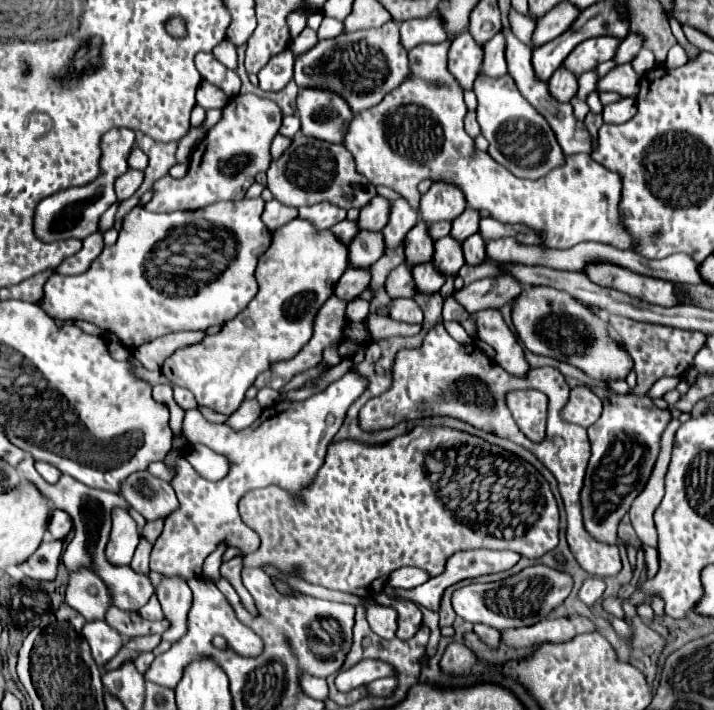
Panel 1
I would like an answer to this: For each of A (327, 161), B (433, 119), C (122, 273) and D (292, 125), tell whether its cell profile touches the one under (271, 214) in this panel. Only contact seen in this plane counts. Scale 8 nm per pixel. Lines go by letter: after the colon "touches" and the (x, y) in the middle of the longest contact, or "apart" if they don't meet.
A: touches (284, 204)
B: apart
C: touches (262, 220)
D: apart

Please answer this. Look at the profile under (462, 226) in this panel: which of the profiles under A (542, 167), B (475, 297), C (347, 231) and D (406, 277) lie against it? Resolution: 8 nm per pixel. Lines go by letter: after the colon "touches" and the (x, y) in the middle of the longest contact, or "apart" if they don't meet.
A: apart
B: apart
C: apart
D: apart

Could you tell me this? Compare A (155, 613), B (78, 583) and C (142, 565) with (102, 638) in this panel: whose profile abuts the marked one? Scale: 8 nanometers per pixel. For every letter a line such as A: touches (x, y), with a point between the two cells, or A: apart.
A: apart
B: touches (95, 620)
C: apart

